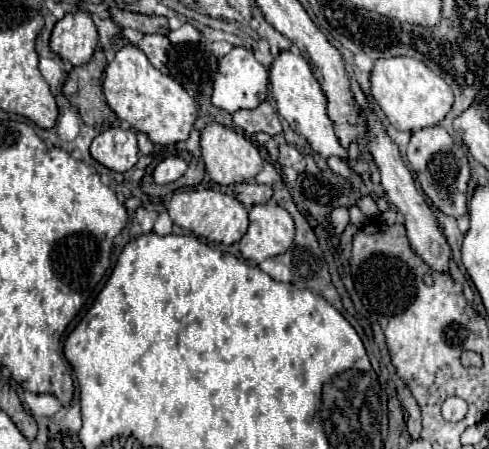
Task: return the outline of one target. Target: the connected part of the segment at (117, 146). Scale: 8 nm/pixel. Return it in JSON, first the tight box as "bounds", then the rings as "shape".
{"bounds":[90,126,140,172],"shape":[[[112,126],[94,138],[90,144],[90,154],[112,172],[128,172],[140,158],[136,132]]]}

